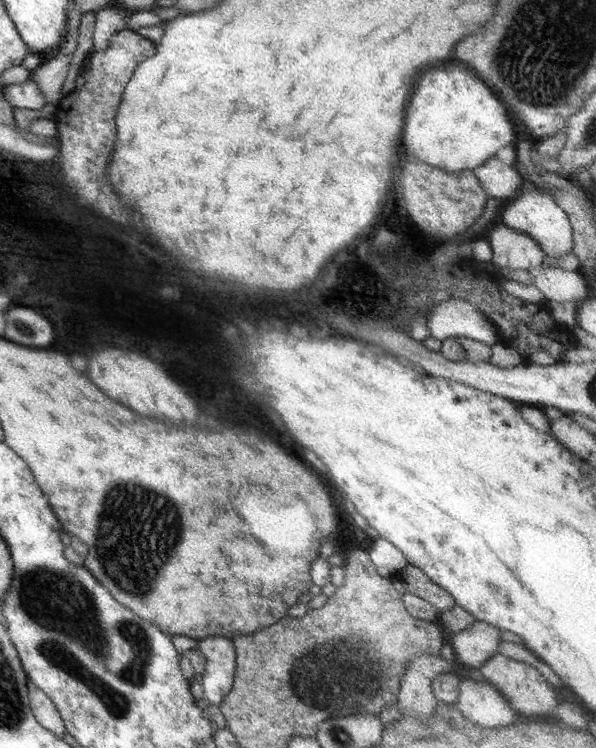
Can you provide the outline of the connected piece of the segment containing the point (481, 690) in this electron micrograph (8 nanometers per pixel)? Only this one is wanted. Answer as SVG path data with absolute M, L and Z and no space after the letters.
M461 678L457 709L468 720L482 728L504 727L520 719L519 715L487 681Z

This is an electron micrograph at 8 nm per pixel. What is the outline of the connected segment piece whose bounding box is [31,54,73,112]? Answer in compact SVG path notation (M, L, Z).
M58 54L56 58L51 61L42 62L42 64L31 75L31 80L34 81L38 88L44 94L47 102L47 110L52 111L57 106L62 106L66 99L62 93L61 88L69 75L71 69L71 57Z

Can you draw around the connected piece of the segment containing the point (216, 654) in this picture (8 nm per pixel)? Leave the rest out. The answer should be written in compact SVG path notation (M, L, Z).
M208 637L198 641L198 650L207 658L202 686L205 699L220 705L232 690L237 652L232 640Z

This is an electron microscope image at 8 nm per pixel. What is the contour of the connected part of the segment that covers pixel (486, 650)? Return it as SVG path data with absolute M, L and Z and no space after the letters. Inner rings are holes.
M476 621L453 634L452 648L457 662L479 669L498 650L501 629Z

